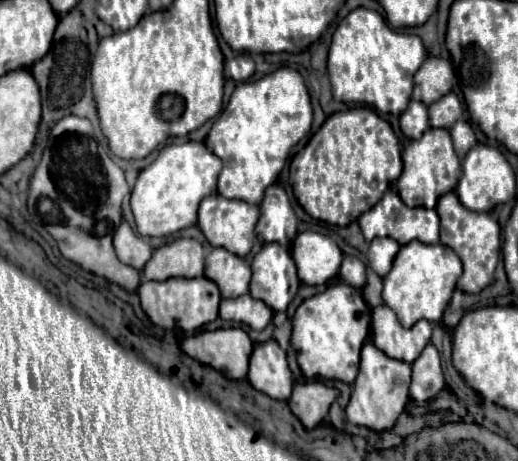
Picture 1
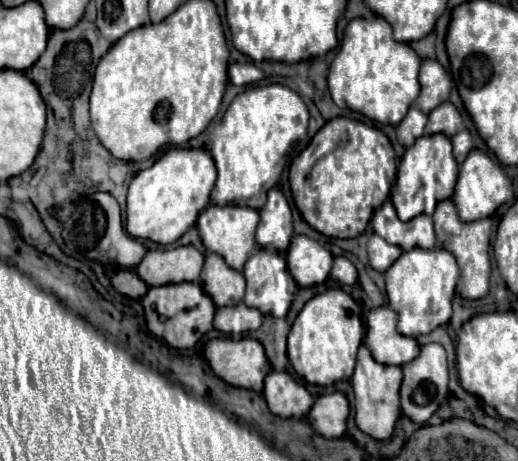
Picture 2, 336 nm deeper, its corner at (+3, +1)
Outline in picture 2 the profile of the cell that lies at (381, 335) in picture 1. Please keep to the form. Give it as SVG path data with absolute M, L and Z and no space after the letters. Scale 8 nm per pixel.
M386 306L368 312L366 328L366 346L380 364L402 366L420 354L420 346L414 338L398 334L396 312Z

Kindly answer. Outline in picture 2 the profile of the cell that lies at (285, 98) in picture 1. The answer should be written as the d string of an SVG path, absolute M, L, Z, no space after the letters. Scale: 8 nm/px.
M280 84L254 86L240 92L212 134L212 158L218 168L218 180L212 188L212 204L240 204L260 210L264 206L266 192L276 186L280 172L284 170L286 154L296 144L308 126L308 108L302 98Z

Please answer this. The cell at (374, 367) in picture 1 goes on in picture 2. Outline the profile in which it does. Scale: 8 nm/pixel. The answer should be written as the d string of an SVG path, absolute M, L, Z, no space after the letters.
M362 344L356 358L356 370L352 374L352 388L356 394L356 426L376 438L388 440L394 432L394 424L400 418L400 384L402 384L402 368L378 364L368 348Z

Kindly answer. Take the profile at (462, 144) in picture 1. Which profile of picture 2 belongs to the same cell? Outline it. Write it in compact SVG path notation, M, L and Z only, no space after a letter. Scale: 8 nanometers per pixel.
M462 130L458 132L456 136L452 136L452 146L454 146L454 156L456 156L456 162L462 164L468 156L468 152L472 150L472 138L470 138L470 132L468 130Z

